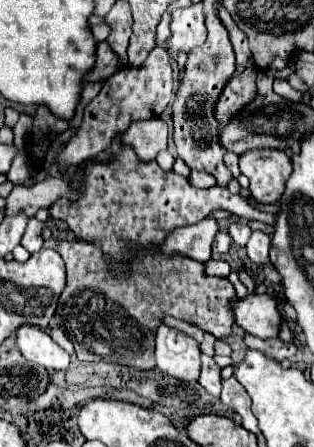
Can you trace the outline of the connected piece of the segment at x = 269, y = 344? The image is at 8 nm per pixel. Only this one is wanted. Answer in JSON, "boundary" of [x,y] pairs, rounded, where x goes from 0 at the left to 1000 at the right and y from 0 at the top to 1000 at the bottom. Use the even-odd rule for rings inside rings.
{"boundary":[[[780,747],[780,770],[799,779],[799,783],[825,783],[838,787],[850,801],[863,805],[908,805],[908,801],[927,801],[939,787],[946,787],[946,774],[939,770],[914,770],[889,756],[850,756],[850,761],[831,761],[831,756],[812,756],[799,747]]]}

